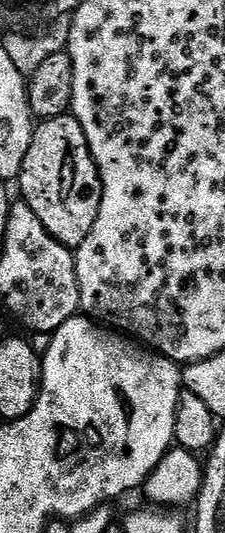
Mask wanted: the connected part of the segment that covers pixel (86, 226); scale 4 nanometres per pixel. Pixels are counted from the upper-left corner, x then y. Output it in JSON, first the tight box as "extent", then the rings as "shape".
{"extent":[18,117,104,251],"shape":[[[50,117],[41,120],[33,128],[30,151],[26,151],[26,159],[18,178],[19,185],[19,196],[28,204],[30,211],[34,211],[38,219],[42,219],[42,227],[46,227],[46,231],[50,231],[50,235],[54,235],[58,243],[74,251],[86,239],[86,235],[90,235],[90,227],[94,227],[94,219],[98,219],[104,188],[100,182],[100,171],[86,143],[86,131],[82,131],[82,123],[78,123],[76,117]]]}

